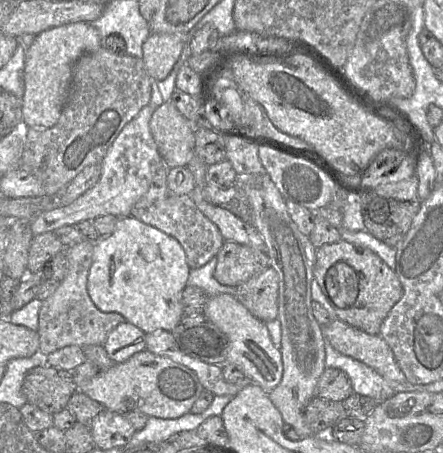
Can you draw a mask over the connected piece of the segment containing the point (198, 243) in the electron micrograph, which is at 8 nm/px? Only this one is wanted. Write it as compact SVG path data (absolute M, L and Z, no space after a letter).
M150 105L143 107L140 112L123 127L117 138L109 147L101 163L102 170L98 182L92 188L68 205L39 212L30 218L34 236L44 232L54 233L60 227L77 225L82 221L94 220L103 215L113 215L117 219L132 216L176 239L184 249L190 269L204 266L218 254L225 240L217 226L197 208L189 195L176 195L167 186L166 179L169 167L161 157L150 131L150 120L156 108L157 107Z

